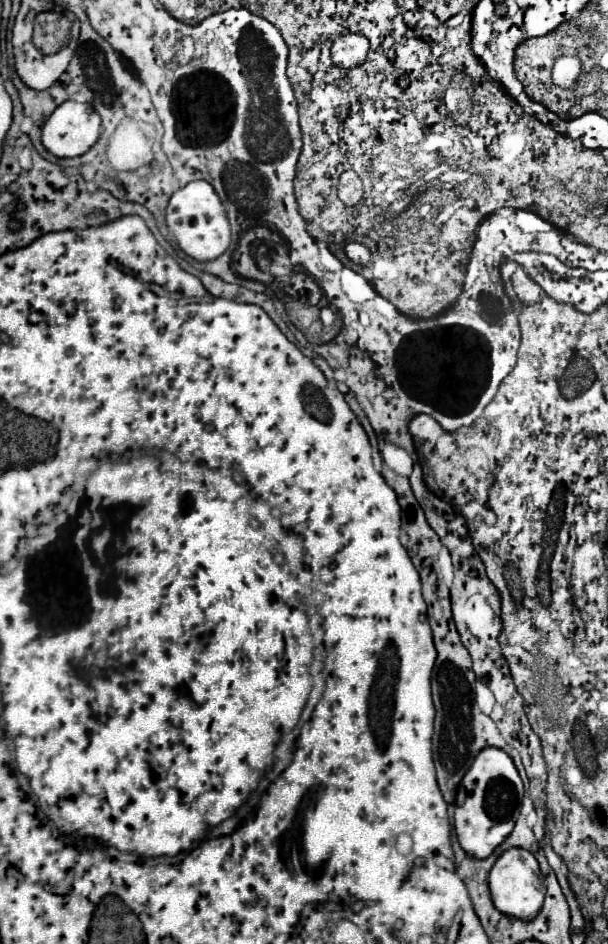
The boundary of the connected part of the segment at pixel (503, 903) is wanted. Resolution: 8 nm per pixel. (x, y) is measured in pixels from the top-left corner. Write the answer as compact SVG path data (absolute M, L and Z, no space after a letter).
M521 847L507 849L495 861L495 865L489 873L489 889L491 889L493 905L503 915L511 915L517 919L533 919L539 913L543 899L545 899L545 885L543 885L543 875L541 875L539 863L531 851L521 849Z

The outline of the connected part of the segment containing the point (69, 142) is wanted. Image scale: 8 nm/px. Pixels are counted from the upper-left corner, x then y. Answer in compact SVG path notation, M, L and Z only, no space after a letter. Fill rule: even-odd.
M65 101L43 125L43 145L55 157L79 157L99 139L101 117L89 103Z

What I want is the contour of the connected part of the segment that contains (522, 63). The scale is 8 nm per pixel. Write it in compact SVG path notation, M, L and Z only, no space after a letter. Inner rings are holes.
M579 17L573 21L561 23L557 29L553 29L547 35L533 37L533 39L519 43L515 49L515 73L517 73L517 79L523 83L527 97L545 105L553 113L555 113L555 93L559 93L561 87L551 81L551 67L553 67L555 59L561 55L579 57L579 41L575 41L575 25L579 25Z

